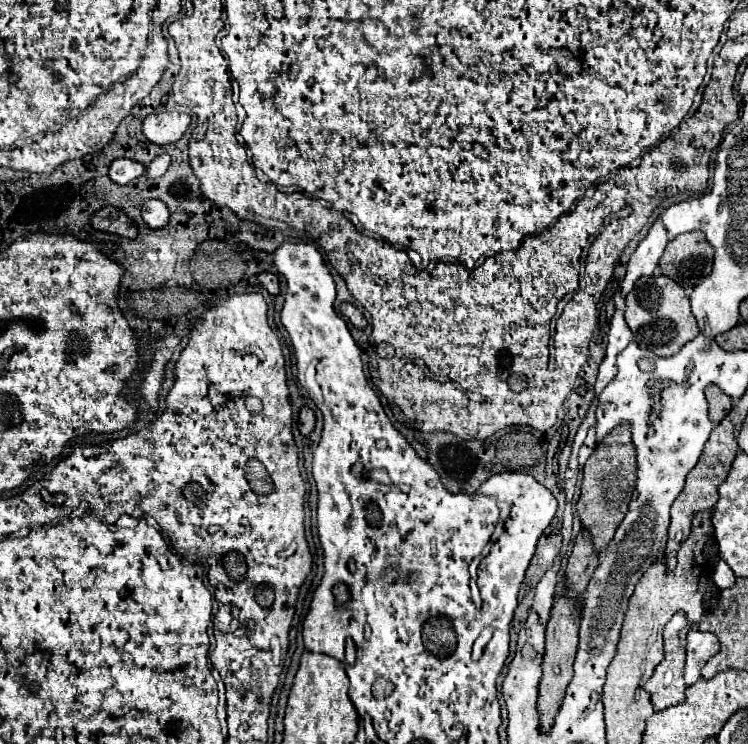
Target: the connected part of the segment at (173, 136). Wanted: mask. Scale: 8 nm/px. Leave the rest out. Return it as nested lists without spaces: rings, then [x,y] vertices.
[[[156,112],[144,120],[142,130],[150,142],[164,146],[164,144],[176,144],[188,126],[190,116],[184,112]]]

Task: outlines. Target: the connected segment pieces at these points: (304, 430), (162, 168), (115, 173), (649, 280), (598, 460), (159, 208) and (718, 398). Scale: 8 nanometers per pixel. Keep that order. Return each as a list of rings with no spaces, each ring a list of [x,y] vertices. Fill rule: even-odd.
[[[304,406],[304,408],[300,410],[300,414],[298,414],[300,434],[302,434],[302,436],[308,436],[308,434],[312,432],[312,428],[314,428],[314,422],[316,422],[316,418],[314,418],[314,412],[312,412],[308,406]]]
[[[160,154],[160,156],[146,168],[146,176],[148,176],[148,178],[160,178],[160,176],[168,170],[170,162],[172,162],[170,154]]]
[[[118,158],[110,166],[110,178],[116,184],[128,184],[128,182],[132,182],[134,178],[138,178],[142,174],[144,174],[144,166],[140,162],[128,160],[128,158]]]
[[[644,276],[642,280],[638,280],[638,284],[634,284],[632,292],[626,296],[624,318],[634,334],[636,344],[640,348],[652,350],[658,356],[672,356],[686,342],[698,336],[698,326],[690,310],[690,300],[684,294],[682,286],[678,286],[668,276]]]
[[[630,424],[616,426],[604,440],[600,440],[590,454],[584,466],[584,480],[582,480],[582,494],[576,502],[578,516],[582,526],[592,534],[596,550],[602,550],[614,536],[618,524],[622,522],[630,496],[636,484],[636,448],[632,444]]]
[[[146,200],[142,206],[142,218],[150,228],[164,228],[168,224],[170,212],[162,200]]]
[[[718,386],[706,388],[706,400],[708,400],[708,416],[714,424],[718,424],[732,408],[732,400],[722,390],[718,390]]]

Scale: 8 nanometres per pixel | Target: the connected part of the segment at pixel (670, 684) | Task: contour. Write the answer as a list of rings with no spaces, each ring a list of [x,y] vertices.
[[[682,612],[674,614],[664,628],[664,660],[656,666],[654,676],[646,682],[646,690],[652,694],[656,710],[664,710],[684,702],[684,662],[686,662],[686,634],[690,622]]]

